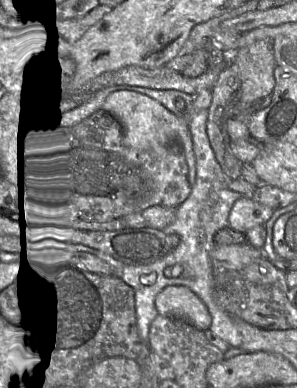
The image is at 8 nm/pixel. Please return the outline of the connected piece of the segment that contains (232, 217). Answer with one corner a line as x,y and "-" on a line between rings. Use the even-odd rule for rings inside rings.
242,196
233,205
229,215
229,227
245,232
256,225
264,225
275,210
256,202
252,197

